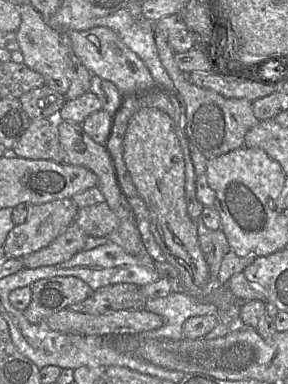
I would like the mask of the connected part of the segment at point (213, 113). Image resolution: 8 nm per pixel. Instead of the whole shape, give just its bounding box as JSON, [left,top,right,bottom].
[155,29,259,159]

